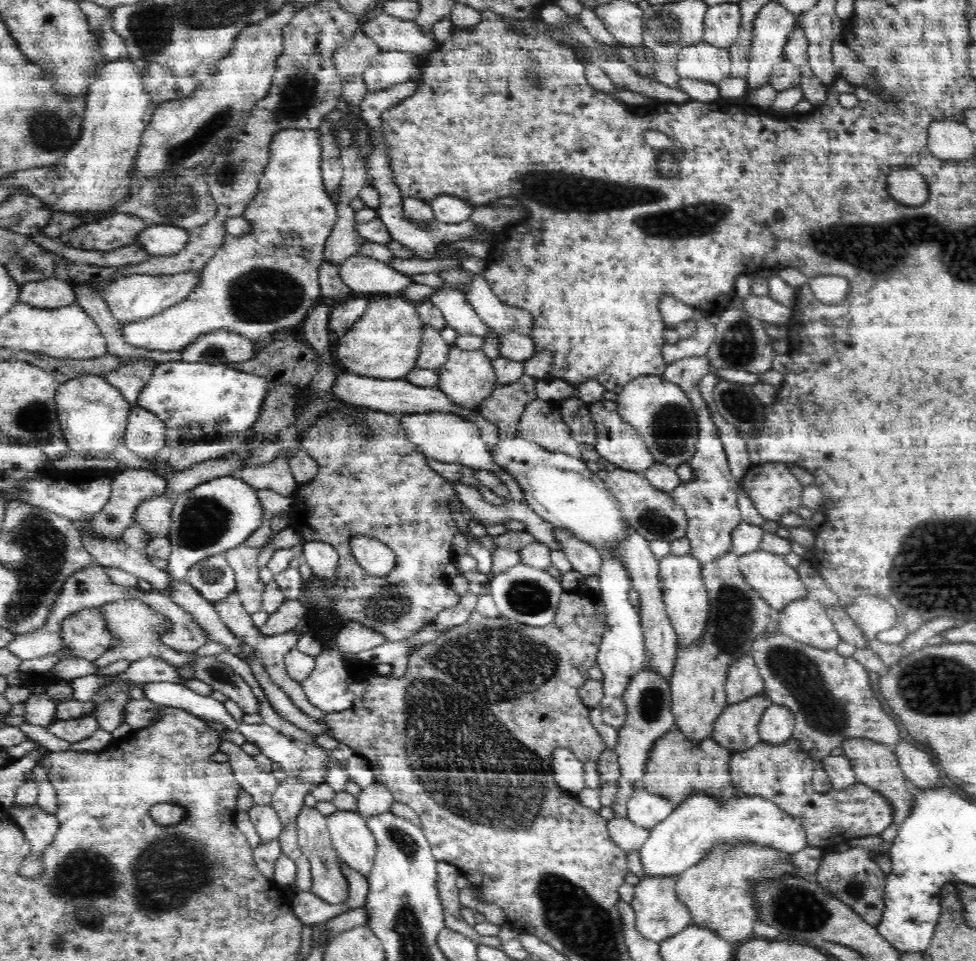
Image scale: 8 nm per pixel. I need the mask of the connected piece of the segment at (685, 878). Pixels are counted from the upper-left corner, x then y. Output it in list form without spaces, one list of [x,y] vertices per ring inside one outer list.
[[[734,843],[714,847],[702,862],[687,868],[679,876],[676,895],[690,911],[690,926],[708,927],[726,942],[742,941],[754,936],[754,924],[759,921],[754,911],[751,886],[776,877],[797,876],[791,853],[764,847],[758,843]]]

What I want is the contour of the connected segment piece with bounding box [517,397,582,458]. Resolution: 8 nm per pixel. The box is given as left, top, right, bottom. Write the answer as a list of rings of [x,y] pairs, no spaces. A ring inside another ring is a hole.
[[[540,399],[530,400],[517,426],[520,437],[534,441],[547,451],[565,452],[581,458],[580,444],[564,422],[556,404]]]

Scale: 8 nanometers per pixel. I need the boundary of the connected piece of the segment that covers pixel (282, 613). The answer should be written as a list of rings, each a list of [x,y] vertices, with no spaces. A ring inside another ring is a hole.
[[[286,598],[286,602],[274,614],[269,615],[265,624],[259,628],[259,633],[262,636],[272,636],[294,630],[302,618],[308,616],[307,612],[299,599]]]

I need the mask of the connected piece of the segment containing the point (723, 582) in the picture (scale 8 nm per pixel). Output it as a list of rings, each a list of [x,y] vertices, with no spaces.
[[[732,550],[702,565],[703,584],[709,594],[709,615],[705,634],[696,646],[679,647],[676,664],[671,670],[671,712],[675,725],[691,744],[700,744],[711,736],[714,724],[729,706],[725,681],[730,662],[738,657],[751,656],[751,641],[767,629],[776,632],[778,611],[770,607],[746,582],[739,569],[738,557]]]

